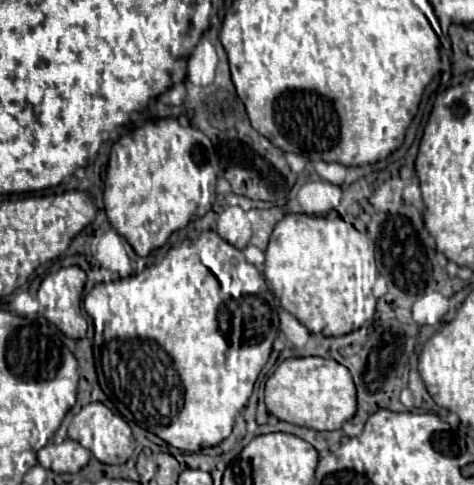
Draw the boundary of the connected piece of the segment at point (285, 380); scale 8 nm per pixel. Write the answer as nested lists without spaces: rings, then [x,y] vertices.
[[[319,356],[285,359],[265,385],[265,405],[281,421],[315,431],[341,429],[357,410],[356,387],[347,367]]]

